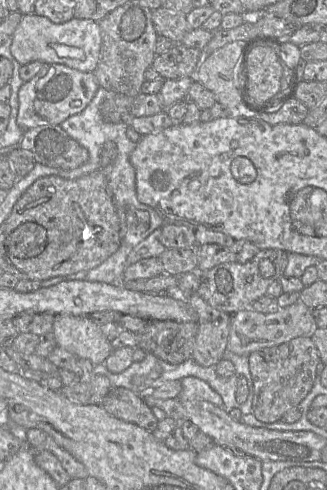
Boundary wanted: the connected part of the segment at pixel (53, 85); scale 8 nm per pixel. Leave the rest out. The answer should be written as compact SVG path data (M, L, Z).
M45 64L19 90L17 123L23 130L41 125L60 125L70 116L82 112L99 89L93 72L83 72L64 64Z

